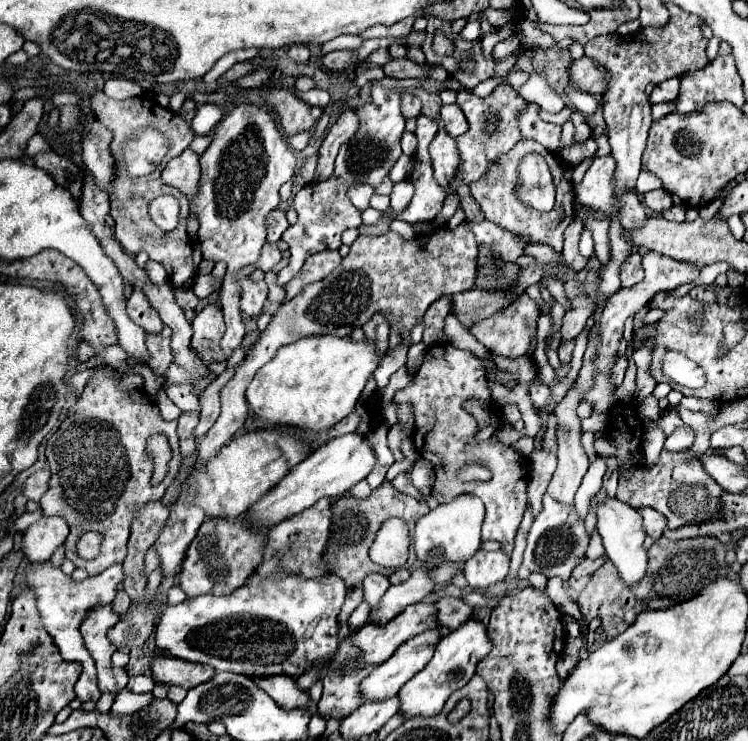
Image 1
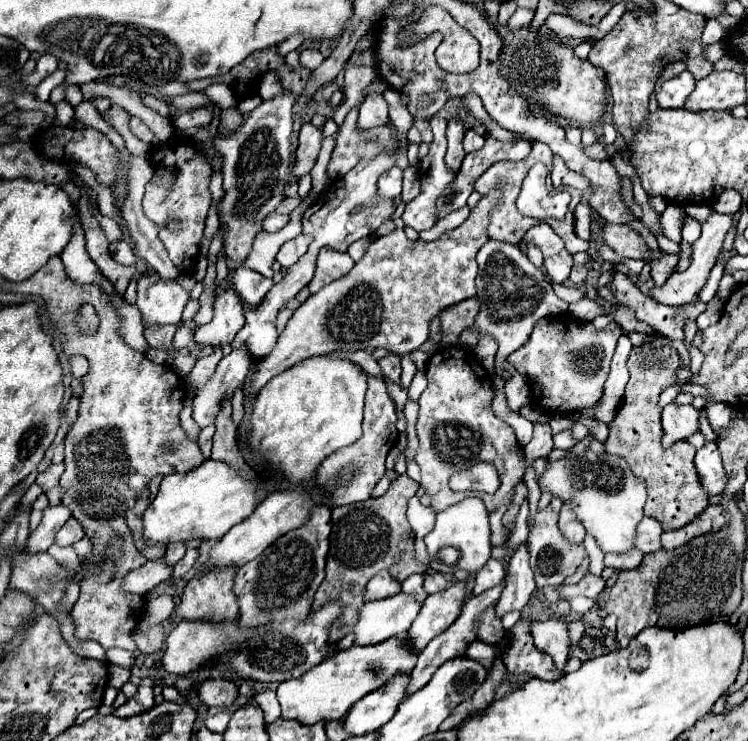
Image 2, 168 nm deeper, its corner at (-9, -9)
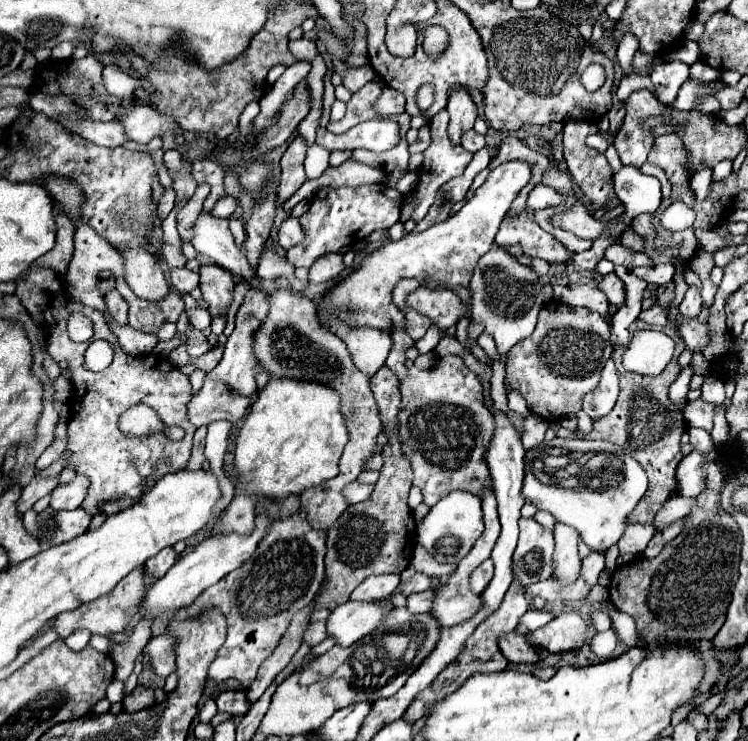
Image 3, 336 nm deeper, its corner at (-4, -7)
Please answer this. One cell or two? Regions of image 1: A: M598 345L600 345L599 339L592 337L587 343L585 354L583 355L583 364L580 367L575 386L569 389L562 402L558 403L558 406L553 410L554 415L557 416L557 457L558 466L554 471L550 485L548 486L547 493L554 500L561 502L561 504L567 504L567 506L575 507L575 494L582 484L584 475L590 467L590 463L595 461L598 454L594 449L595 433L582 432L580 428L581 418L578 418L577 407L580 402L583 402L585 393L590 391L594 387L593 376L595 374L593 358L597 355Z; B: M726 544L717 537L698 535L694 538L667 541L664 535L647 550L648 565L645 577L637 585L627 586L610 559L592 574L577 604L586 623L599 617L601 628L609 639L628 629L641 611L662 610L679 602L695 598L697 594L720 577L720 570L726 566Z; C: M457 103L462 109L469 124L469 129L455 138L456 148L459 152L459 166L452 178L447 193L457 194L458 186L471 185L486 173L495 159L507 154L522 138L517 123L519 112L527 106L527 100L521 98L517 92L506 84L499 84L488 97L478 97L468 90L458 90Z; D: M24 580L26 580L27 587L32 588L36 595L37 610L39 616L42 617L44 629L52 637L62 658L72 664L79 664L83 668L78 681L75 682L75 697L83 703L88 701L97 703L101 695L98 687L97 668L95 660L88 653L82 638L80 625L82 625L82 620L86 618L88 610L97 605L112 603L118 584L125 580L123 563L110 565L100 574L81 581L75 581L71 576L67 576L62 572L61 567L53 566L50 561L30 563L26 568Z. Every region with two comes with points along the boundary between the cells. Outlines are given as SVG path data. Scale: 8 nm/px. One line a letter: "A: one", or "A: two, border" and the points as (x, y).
A: two, border (583, 432), (579, 440), (590, 462)
B: one
C: one
D: one

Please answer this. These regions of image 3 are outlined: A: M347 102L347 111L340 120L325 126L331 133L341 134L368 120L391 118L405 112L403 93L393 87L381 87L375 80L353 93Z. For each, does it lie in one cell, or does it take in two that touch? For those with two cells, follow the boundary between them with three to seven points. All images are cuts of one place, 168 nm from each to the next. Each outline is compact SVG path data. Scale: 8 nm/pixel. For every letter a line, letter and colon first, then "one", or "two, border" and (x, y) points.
A: two, border (383, 88), (374, 104), (374, 109), (381, 117)

